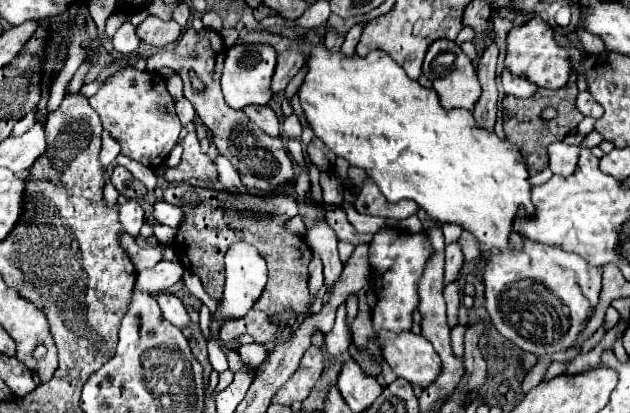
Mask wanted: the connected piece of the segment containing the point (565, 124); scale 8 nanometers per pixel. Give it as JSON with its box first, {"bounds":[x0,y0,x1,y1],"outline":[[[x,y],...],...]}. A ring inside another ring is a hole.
{"bounds":[502,73,584,175],"outline":[[[572,73],[572,81],[566,83],[566,87],[562,87],[560,91],[546,91],[546,89],[540,89],[536,97],[530,97],[530,99],[516,99],[516,97],[504,97],[502,99],[502,107],[504,107],[504,133],[506,137],[516,143],[526,159],[526,165],[528,165],[528,171],[532,175],[536,175],[538,171],[546,169],[548,167],[548,145],[554,143],[554,141],[562,141],[582,119],[584,115],[576,109],[574,101],[578,97],[578,87],[576,87],[576,73]],[[546,107],[554,107],[558,111],[558,117],[550,123],[544,123],[540,119],[540,113],[546,109]]]}

